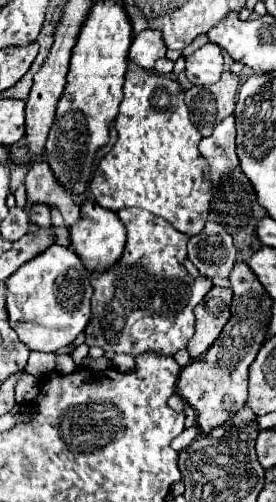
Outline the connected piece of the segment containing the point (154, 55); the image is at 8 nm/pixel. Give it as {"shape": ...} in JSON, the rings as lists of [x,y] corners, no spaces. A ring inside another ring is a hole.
{"shape":[[[148,29],[138,33],[128,49],[128,61],[132,61],[134,65],[142,67],[142,69],[154,69],[156,59],[164,57],[166,53],[166,45],[162,41],[160,33],[150,33]]]}

